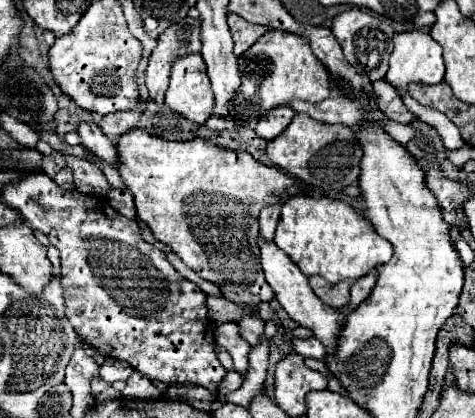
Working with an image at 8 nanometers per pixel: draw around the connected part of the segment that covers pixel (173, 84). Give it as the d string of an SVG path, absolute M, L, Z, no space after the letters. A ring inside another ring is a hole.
M188 54L174 62L166 106L184 114L190 122L204 124L214 114L214 94L200 54Z

